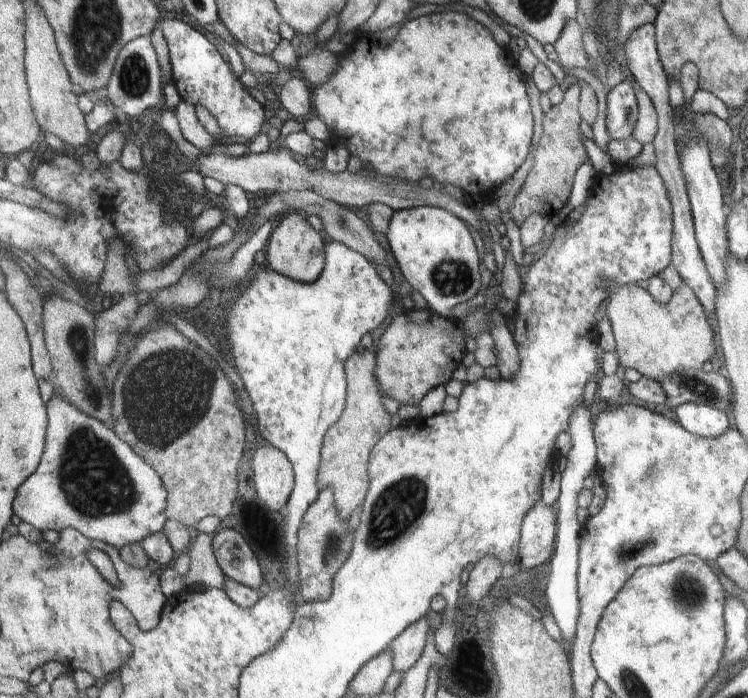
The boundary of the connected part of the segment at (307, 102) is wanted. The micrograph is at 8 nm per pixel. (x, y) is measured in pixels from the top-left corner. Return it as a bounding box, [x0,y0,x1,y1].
[280,77,314,120]

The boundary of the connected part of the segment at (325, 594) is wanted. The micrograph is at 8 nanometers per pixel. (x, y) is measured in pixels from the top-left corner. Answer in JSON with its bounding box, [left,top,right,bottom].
[299,487,356,602]

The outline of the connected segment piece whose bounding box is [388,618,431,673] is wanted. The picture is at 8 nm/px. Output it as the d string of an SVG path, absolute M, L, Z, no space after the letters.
M422 619L391 644L388 651L393 652L396 673L407 673L420 662L425 648L430 646L428 642L430 631L429 620Z

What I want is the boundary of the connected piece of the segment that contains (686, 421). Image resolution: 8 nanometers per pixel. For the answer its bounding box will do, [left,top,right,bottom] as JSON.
[675,403,732,438]

